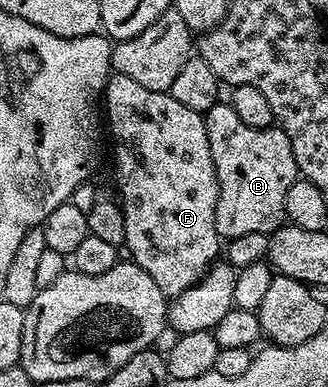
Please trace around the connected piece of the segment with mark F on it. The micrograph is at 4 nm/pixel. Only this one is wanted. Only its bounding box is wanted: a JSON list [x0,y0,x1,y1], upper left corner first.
[104,73,220,299]

